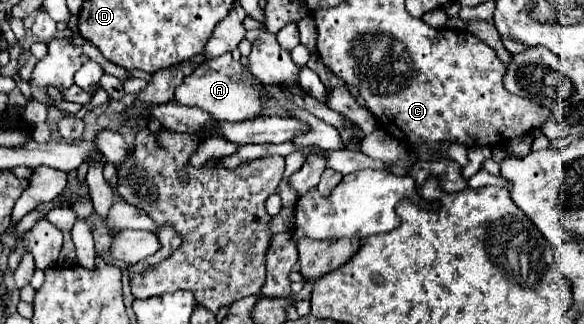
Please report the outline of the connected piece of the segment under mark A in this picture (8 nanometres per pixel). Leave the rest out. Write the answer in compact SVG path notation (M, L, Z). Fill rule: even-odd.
M222 54L220 58L212 58L212 62L196 66L196 70L176 88L174 100L184 106L196 106L218 122L242 122L256 118L266 102L266 94L258 88L258 84L260 82L248 74L240 60L234 60L232 54Z

